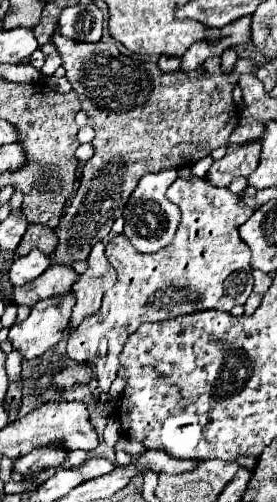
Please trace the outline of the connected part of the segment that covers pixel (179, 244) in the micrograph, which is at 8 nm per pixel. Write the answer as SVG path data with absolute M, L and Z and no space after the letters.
M189 176L189 178L177 178L169 190L167 198L181 208L181 222L177 226L177 234L169 246L159 250L157 254L141 254L133 250L133 244L125 238L125 234L117 234L109 240L105 246L105 256L109 264L117 272L117 282L111 286L105 296L101 310L81 322L81 326L69 336L67 340L67 356L77 360L77 362L91 362L97 374L99 388L103 390L99 400L103 404L109 404L109 414L115 414L113 402L107 398L109 388L113 380L117 378L119 370L119 354L127 342L127 338L145 322L161 322L161 320L171 320L189 312L199 312L199 310L221 310L229 312L237 304L245 304L251 290L253 290L253 268L249 264L251 250L249 246L239 238L239 226L253 216L253 208L243 204L239 196L229 192L229 188L215 188L209 186L207 180Z

